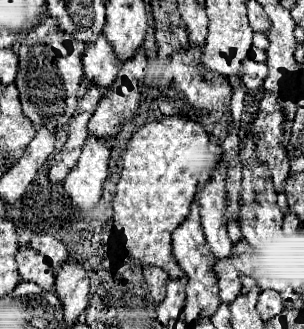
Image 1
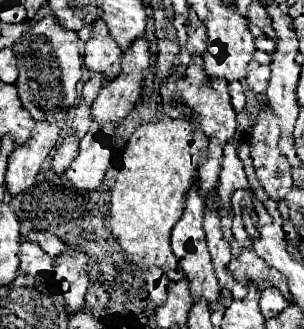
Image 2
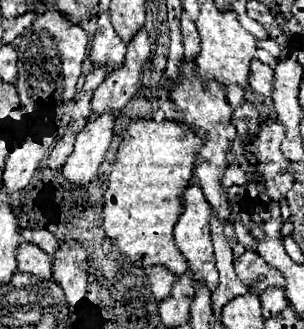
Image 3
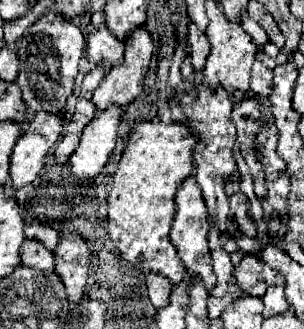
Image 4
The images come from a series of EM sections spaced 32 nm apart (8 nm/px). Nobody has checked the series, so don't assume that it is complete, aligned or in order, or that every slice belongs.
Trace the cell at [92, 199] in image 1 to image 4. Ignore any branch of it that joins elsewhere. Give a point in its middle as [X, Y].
[96, 145]

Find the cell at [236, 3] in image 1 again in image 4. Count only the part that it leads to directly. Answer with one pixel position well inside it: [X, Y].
[232, 51]

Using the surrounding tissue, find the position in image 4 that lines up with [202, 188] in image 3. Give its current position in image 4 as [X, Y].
[200, 188]

